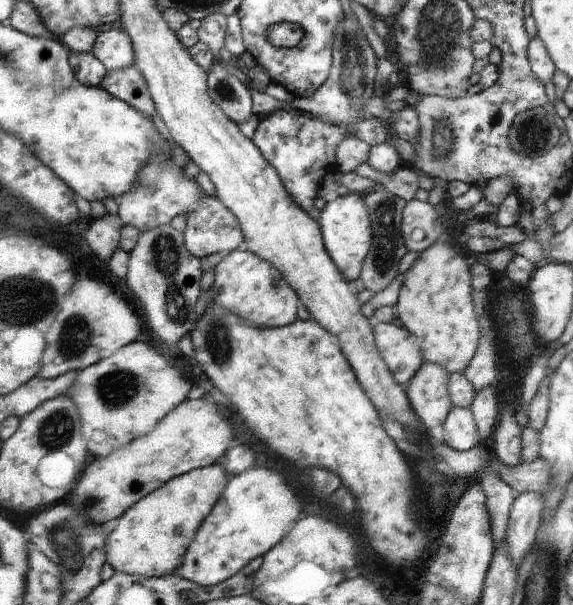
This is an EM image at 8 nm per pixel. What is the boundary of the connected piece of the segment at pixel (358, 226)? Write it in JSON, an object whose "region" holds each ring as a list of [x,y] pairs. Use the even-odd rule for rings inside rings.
{"region":[[[355,193],[340,196],[324,206],[316,222],[319,224],[324,249],[327,250],[328,257],[341,276],[348,283],[358,279],[361,276],[364,260],[372,247],[371,219],[365,200]]]}

